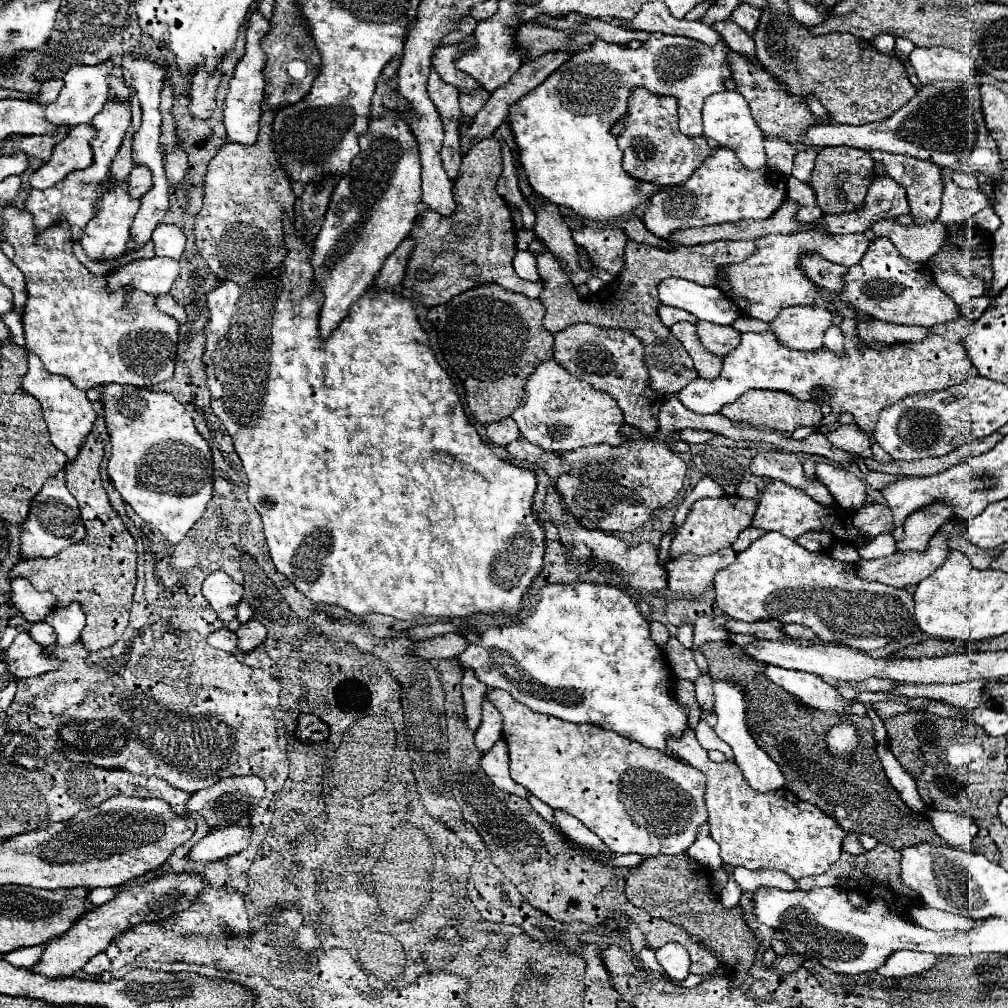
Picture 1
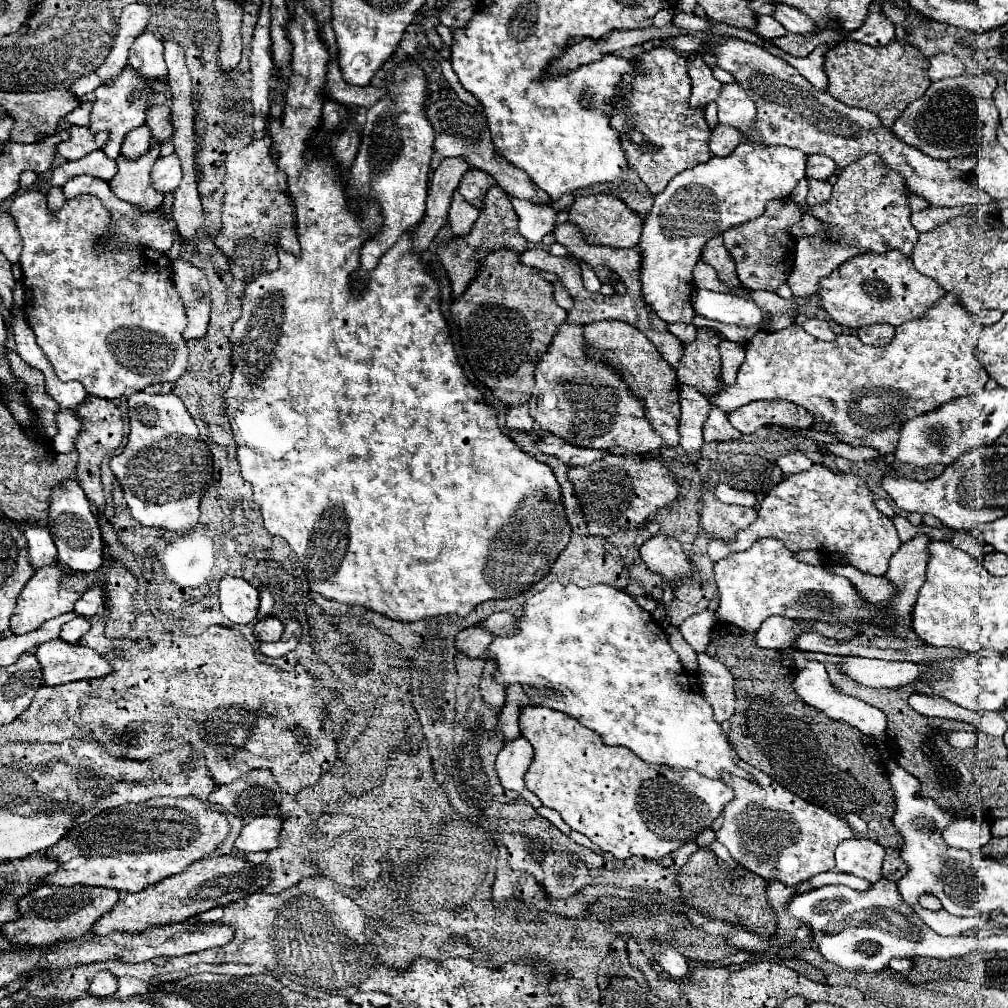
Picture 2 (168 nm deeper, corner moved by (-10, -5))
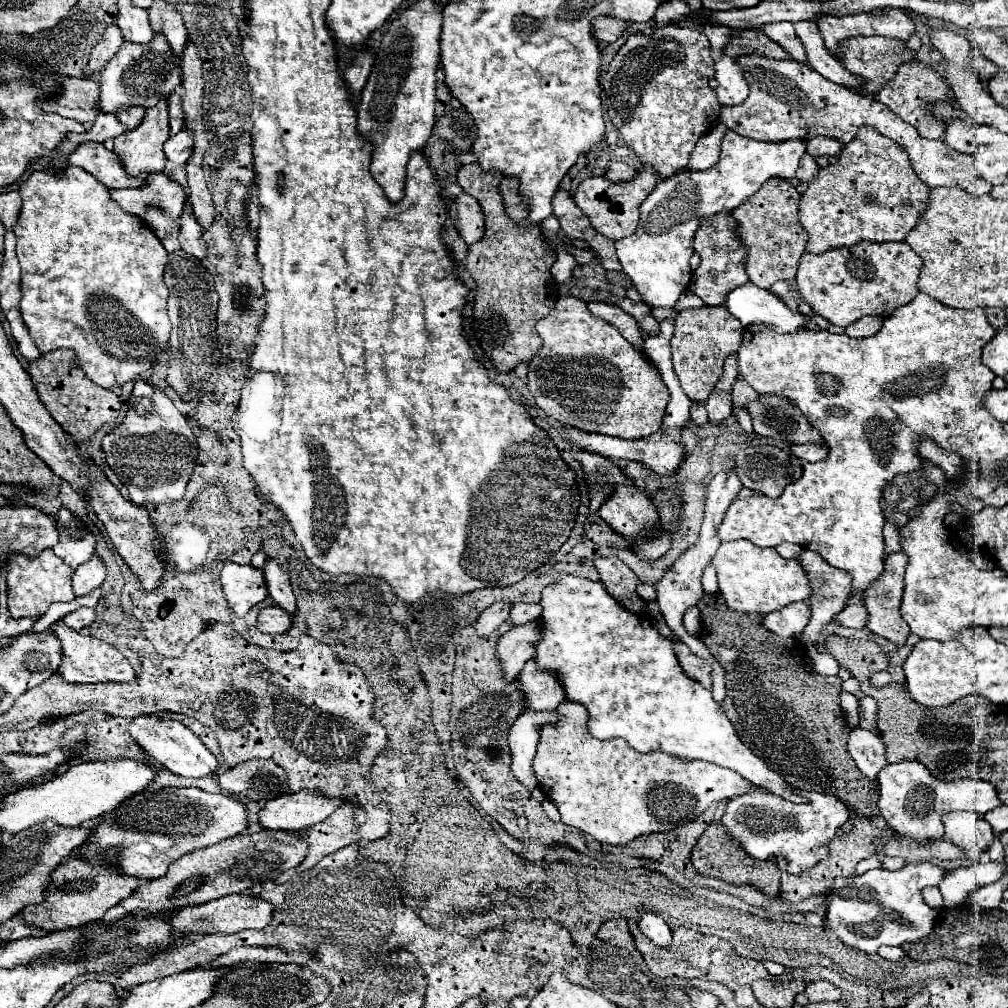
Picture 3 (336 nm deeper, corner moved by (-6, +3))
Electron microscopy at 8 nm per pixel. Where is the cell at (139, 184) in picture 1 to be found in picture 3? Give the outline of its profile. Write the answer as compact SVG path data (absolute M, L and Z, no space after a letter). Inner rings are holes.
M186 130L170 136L164 144L164 156L172 168L180 168L186 164L186 156L190 156L190 134Z

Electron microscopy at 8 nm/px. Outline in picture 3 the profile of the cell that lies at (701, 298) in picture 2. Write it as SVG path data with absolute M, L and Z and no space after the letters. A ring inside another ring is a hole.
M752 282L728 292L724 306L742 322L742 326L764 324L778 334L806 328L802 314L792 312L778 296L754 286Z

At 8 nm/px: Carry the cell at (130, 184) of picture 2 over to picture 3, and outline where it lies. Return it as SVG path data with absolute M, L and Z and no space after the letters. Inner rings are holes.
M162 98L156 108L146 110L146 116L142 124L128 134L122 134L114 140L114 154L120 158L124 170L128 176L140 176L140 174L160 174L164 170L166 158L162 156L162 146L170 138L168 134L168 108L166 108L166 98Z

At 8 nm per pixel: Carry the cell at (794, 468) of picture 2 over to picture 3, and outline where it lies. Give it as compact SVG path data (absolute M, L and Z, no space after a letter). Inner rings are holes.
M804 444L804 446L792 446L792 454L806 462L818 462L828 456L828 450L818 444Z

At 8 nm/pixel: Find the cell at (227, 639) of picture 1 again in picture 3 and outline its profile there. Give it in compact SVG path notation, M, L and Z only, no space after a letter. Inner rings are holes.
M268 560L264 566L264 578L266 578L266 586L270 596L274 598L276 604L284 604L284 610L294 616L296 614L296 602L294 602L294 594L290 588L290 580L286 576L286 572L278 566L276 560Z

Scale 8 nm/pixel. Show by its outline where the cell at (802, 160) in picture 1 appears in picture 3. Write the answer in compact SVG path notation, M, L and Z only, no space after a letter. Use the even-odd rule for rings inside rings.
M818 136L814 140L808 140L806 148L808 148L806 152L810 152L810 156L820 158L820 156L836 156L842 150L842 144L838 144L838 140Z

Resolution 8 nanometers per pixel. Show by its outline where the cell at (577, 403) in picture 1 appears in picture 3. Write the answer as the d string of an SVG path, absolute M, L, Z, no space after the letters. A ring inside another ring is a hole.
M560 298L536 330L544 346L530 360L528 388L540 410L578 430L626 440L650 436L660 428L670 394L658 370L614 326L594 318L584 300Z

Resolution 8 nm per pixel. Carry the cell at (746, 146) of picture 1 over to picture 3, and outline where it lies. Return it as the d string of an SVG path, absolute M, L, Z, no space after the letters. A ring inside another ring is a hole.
M722 56L714 64L714 70L716 70L714 78L718 80L718 88L716 88L718 102L722 106L742 104L748 98L748 84L746 84L738 64L734 64L734 60L730 56Z

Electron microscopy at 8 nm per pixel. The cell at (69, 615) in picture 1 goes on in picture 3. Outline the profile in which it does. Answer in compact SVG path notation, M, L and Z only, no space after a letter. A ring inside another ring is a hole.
M94 556L90 562L82 564L76 568L74 576L72 576L72 586L74 586L74 594L76 596L86 596L90 594L94 588L100 588L104 582L104 564L100 562L98 556Z

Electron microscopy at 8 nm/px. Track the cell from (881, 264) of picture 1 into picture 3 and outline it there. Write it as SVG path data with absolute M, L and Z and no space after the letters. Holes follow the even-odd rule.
M862 242L850 248L838 248L830 250L822 256L814 256L804 252L798 264L798 274L796 274L796 288L800 290L802 298L806 304L812 306L814 314L830 320L836 326L846 328L850 322L860 320L862 316L880 316L888 318L894 310L900 306L912 302L918 294L918 278L922 270L922 258L906 244L906 242Z

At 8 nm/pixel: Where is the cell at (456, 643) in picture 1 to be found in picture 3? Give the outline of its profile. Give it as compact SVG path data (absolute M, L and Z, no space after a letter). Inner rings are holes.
M496 602L496 604L492 604L490 608L486 608L486 610L478 616L478 620L476 620L476 624L474 624L476 634L478 634L478 636L490 636L492 632L496 632L498 626L508 620L510 606L512 606L510 602Z

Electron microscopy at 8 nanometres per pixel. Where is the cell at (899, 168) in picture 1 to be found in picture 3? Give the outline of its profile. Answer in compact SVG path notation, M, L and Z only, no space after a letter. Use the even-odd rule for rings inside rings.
M752 54L736 56L734 62L742 68L742 72L748 72L750 94L742 104L730 110L720 110L720 120L740 136L764 142L810 140L816 136L826 136L846 146L856 138L858 128L872 126L876 132L888 136L906 150L912 168L918 172L918 178L930 188L958 186L974 196L988 194L992 188L974 172L972 156L948 148L942 140L922 138L916 128L904 120L898 120L898 116L894 116L894 112L890 112L890 108L886 108L882 102L826 80L804 62L776 60Z

